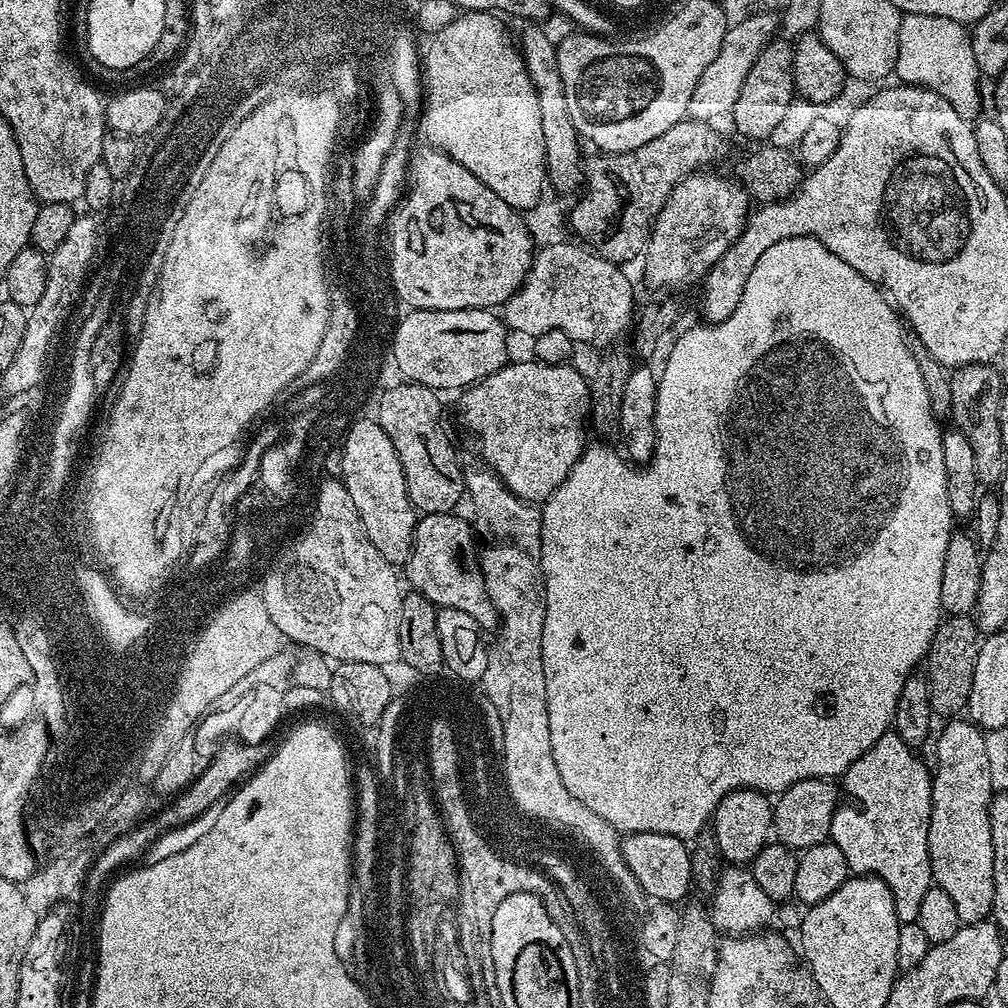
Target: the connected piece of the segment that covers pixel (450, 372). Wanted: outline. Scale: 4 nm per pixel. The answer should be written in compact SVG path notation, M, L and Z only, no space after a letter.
M487 308L466 310L408 310L399 317L390 352L398 362L405 381L427 388L467 389L509 363L509 329L495 311Z

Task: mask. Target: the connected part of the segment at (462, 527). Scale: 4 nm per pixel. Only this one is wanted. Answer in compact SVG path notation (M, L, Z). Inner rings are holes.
M452 512L424 514L416 521L416 533L412 536L412 556L406 565L411 587L420 592L437 608L462 610L478 622L481 629L495 629L498 624L496 607L488 597L484 576L480 572L477 537L474 528L462 517Z

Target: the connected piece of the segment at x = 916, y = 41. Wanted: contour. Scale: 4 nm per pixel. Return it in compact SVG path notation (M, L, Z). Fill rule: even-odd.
M903 15L895 75L901 83L934 90L964 119L972 120L980 114L982 96L978 80L982 76L974 58L971 33L965 25L936 15Z

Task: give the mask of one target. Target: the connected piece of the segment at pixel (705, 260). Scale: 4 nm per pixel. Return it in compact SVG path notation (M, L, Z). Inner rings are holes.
M701 170L685 176L674 186L670 198L662 206L658 218L652 223L652 237L643 253L644 276L652 288L665 288L668 292L676 292L679 288L688 288L691 284L699 285L704 275L730 250L730 246L738 239L744 229L744 223L750 215L750 197L739 183L727 180L724 176L715 176L712 170Z

